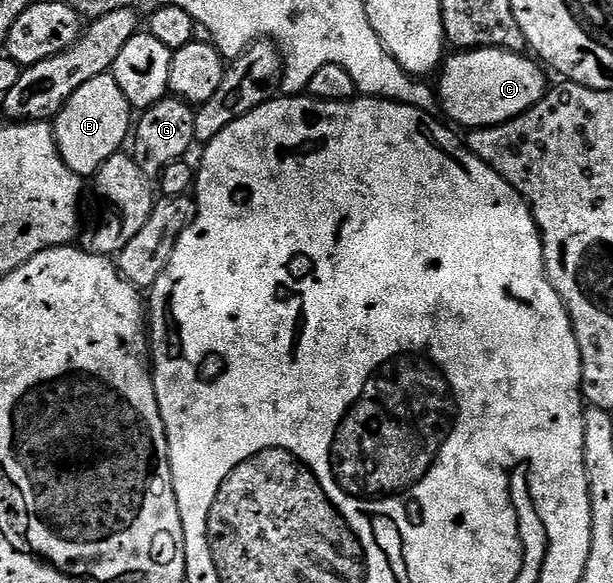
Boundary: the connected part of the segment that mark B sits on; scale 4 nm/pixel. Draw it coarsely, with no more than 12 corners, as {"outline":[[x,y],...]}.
{"outline":[[112,73],[78,88],[55,116],[67,168],[96,174],[131,134]]}

